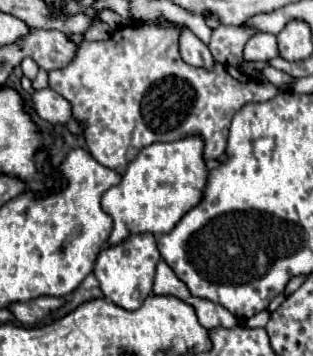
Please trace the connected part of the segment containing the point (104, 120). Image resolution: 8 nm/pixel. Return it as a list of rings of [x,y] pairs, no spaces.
[[[166,19],[144,21],[118,29],[106,41],[84,41],[66,69],[58,69],[48,75],[48,87],[72,105],[72,115],[84,129],[84,139],[92,157],[116,171],[124,171],[142,147],[178,141],[190,135],[200,135],[206,141],[206,159],[220,159],[226,151],[232,115],[250,101],[264,101],[278,93],[270,81],[254,81],[246,73],[244,77],[208,77],[208,69],[186,65],[178,53],[178,35],[170,33],[170,23]]]

